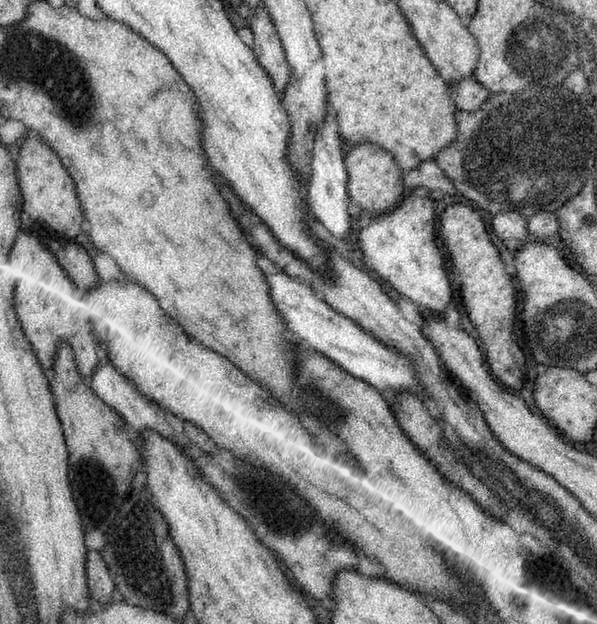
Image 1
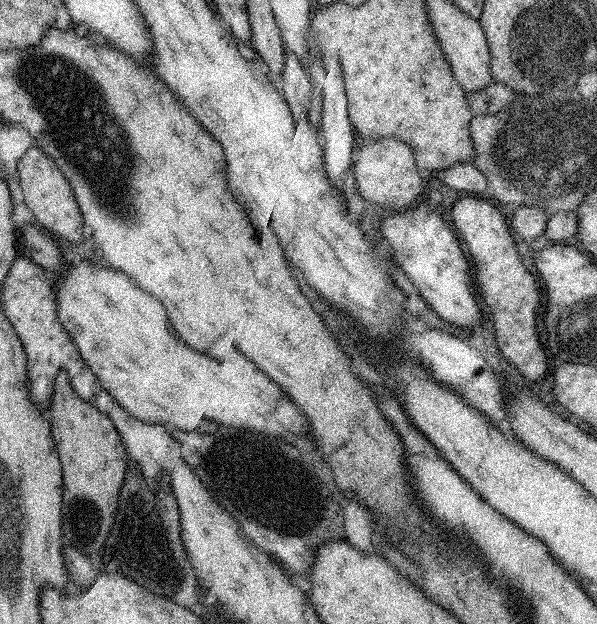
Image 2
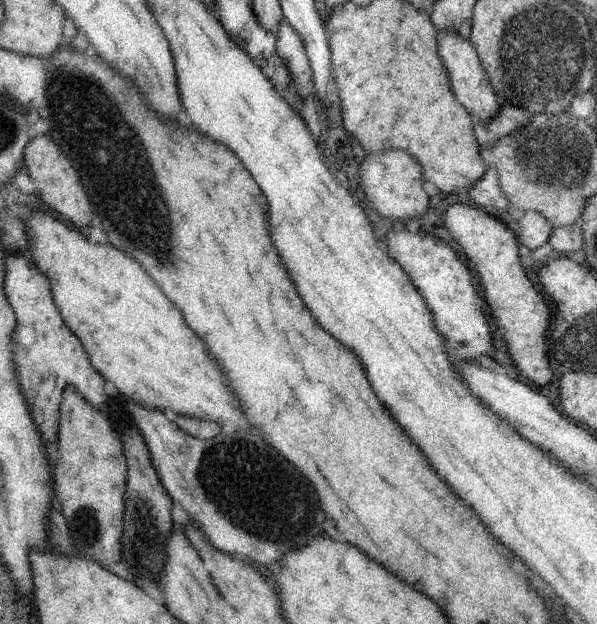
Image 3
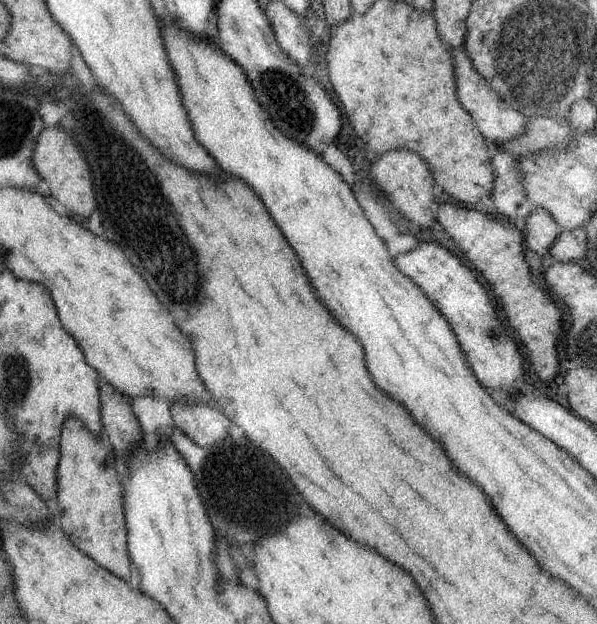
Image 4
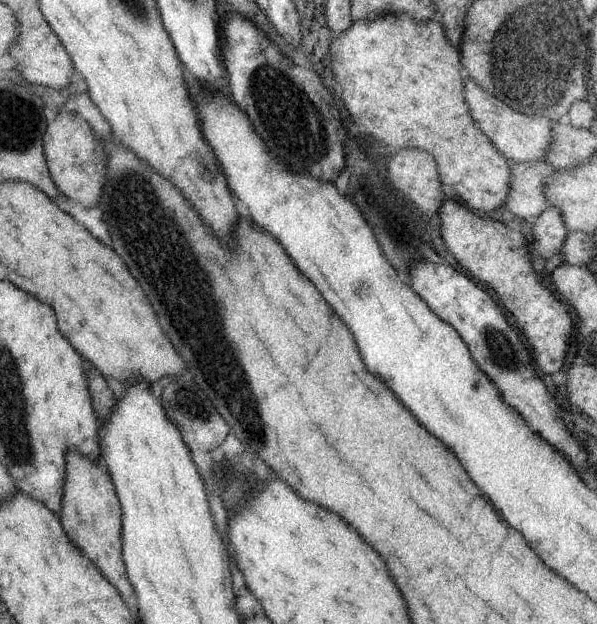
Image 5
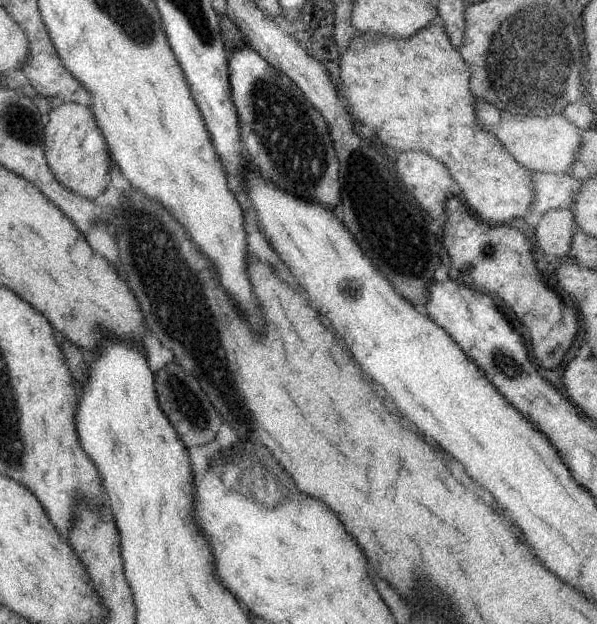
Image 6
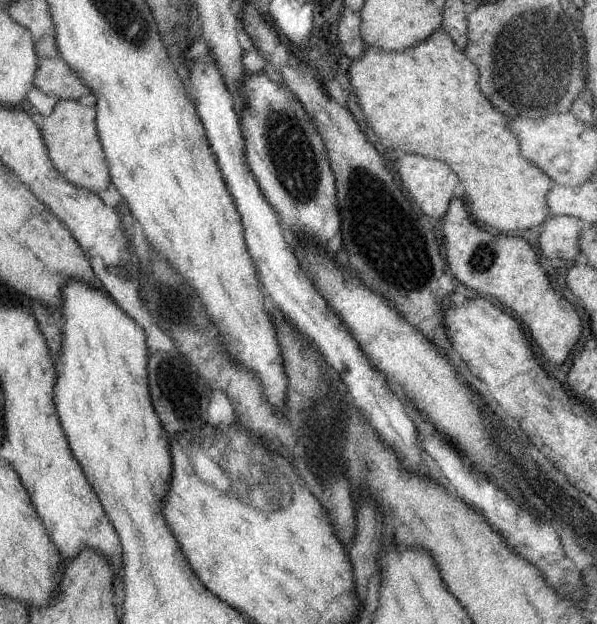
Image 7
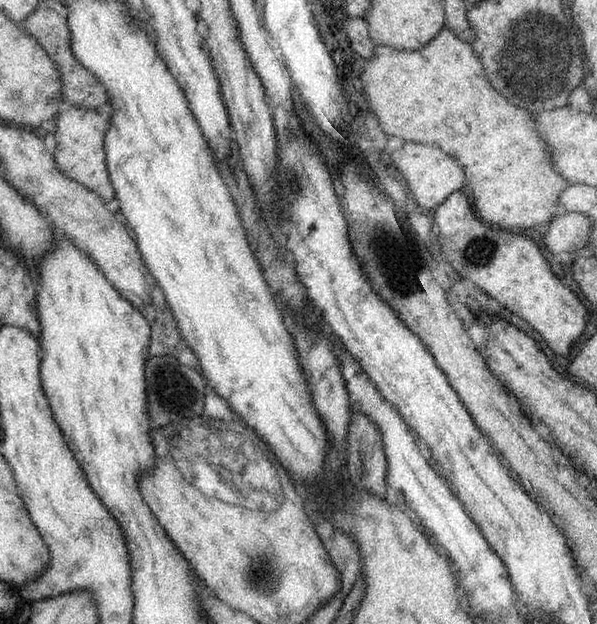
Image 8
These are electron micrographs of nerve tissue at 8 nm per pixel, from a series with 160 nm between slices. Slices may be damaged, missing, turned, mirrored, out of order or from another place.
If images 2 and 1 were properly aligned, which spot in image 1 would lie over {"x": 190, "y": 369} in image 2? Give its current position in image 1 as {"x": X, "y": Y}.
{"x": 190, "y": 358}

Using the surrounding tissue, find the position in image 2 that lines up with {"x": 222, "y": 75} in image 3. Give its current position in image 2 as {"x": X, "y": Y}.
{"x": 217, "y": 84}

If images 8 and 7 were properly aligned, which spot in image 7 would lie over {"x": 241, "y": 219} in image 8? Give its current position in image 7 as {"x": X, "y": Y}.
{"x": 236, "y": 210}

